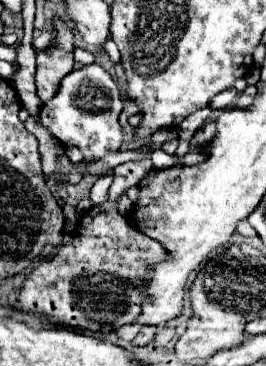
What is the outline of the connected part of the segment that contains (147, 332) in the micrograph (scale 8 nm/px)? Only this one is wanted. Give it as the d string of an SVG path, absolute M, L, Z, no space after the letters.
M145 325L145 327L141 327L141 331L137 333L137 337L133 339L133 345L139 345L139 347L143 347L143 345L147 345L147 343L153 339L153 335L155 335L155 327L151 327L151 325Z

